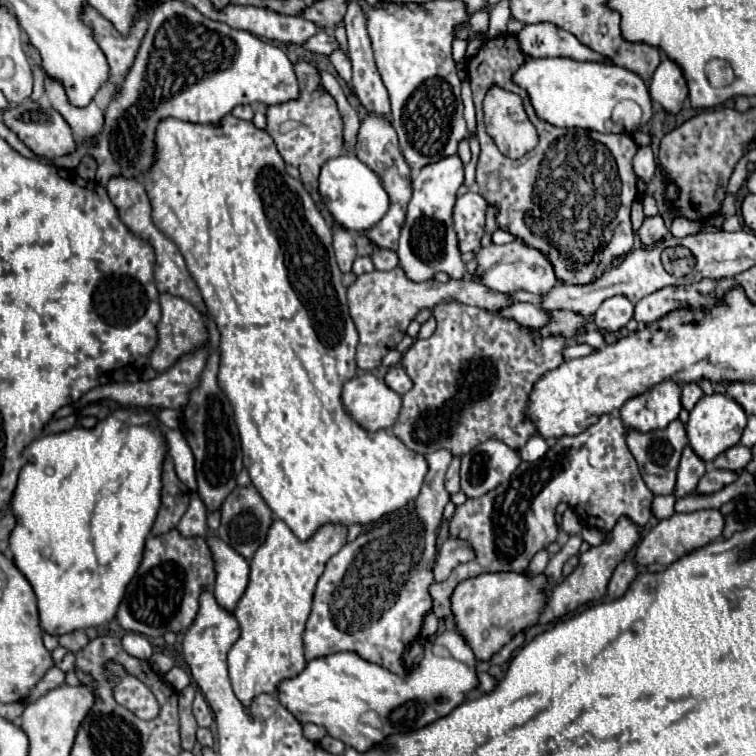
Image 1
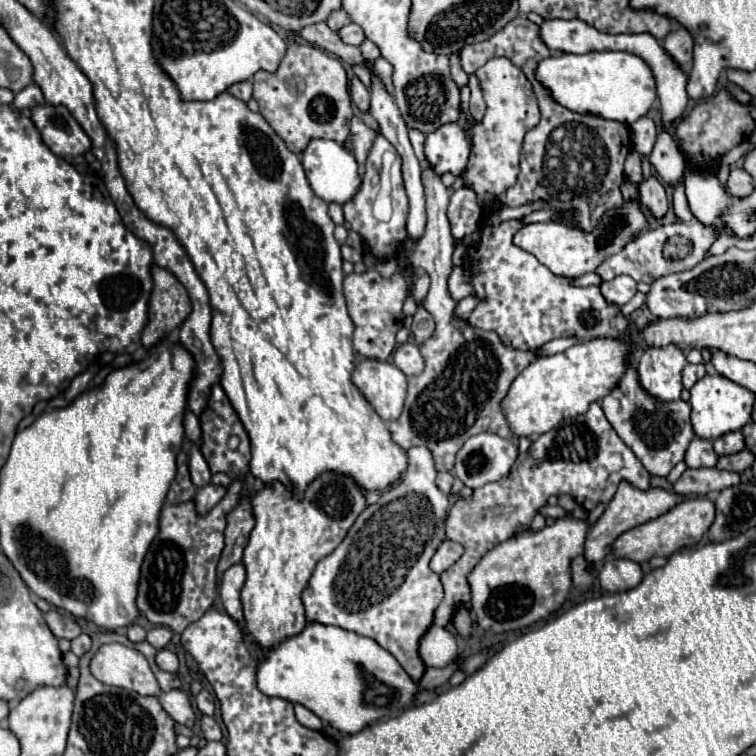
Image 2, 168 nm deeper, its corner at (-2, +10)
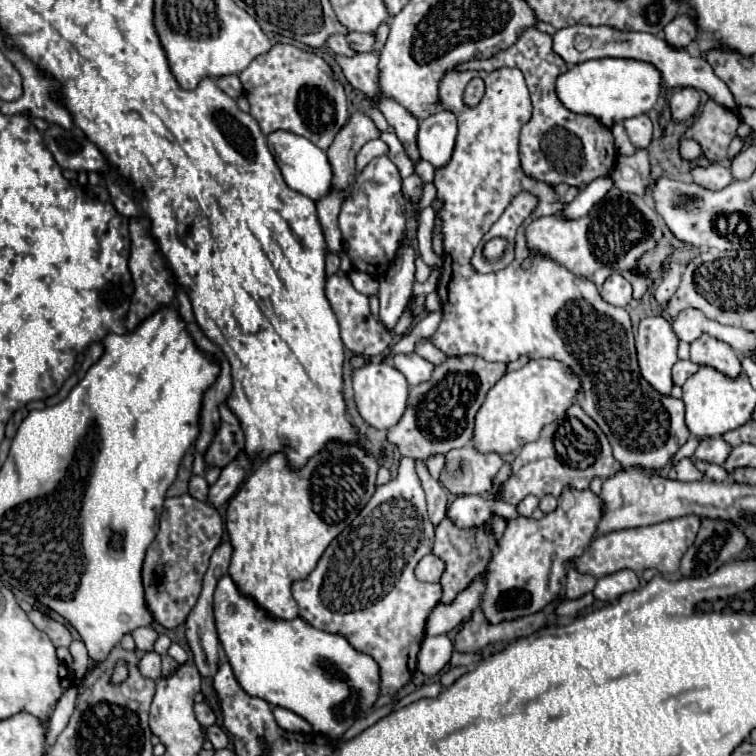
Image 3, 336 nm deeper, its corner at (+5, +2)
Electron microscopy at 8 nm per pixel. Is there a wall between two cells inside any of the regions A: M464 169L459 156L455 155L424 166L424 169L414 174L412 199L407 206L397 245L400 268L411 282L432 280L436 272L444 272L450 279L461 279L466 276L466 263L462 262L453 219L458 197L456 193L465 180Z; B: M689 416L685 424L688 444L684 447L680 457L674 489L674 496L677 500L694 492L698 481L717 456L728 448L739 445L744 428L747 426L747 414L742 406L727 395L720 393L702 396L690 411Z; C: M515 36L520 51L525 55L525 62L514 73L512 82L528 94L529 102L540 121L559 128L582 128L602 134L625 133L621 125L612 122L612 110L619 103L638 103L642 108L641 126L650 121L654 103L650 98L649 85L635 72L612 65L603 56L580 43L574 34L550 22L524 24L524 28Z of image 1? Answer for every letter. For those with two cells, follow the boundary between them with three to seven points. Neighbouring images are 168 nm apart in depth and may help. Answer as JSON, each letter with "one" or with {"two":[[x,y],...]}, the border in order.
{"A":"one","B":{"two":[[688,443],[691,449],[708,465]]},"C":{"two":[[525,57],[566,56],[578,60],[607,62]]}}

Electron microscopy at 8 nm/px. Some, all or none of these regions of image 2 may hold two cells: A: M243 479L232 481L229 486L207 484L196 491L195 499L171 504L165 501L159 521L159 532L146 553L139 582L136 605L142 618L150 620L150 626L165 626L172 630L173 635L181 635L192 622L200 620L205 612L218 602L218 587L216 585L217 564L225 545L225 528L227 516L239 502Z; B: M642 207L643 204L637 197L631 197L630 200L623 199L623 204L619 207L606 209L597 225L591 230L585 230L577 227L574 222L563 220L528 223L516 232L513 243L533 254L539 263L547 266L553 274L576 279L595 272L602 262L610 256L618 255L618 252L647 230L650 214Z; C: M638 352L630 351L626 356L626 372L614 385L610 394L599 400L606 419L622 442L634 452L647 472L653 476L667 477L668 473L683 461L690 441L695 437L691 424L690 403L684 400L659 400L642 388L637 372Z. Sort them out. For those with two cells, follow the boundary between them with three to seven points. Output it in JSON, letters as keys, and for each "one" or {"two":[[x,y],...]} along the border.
{"A":{"two":[[229,486],[225,495],[204,513],[199,512],[195,508],[195,499]]},"B":"one","C":"one"}

